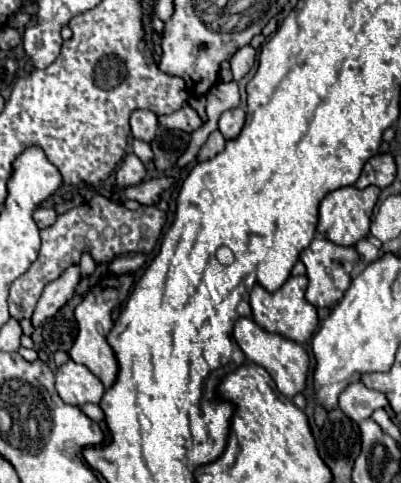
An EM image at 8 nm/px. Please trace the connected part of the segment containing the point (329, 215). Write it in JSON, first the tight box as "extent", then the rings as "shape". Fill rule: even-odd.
{"extent":[318,186,380,246],"shape":[[[354,186],[340,188],[330,192],[320,202],[320,214],[318,214],[318,232],[340,246],[356,246],[358,240],[366,238],[370,234],[370,216],[376,206],[376,200],[380,196],[380,188],[368,186],[366,190],[358,190]]]}

